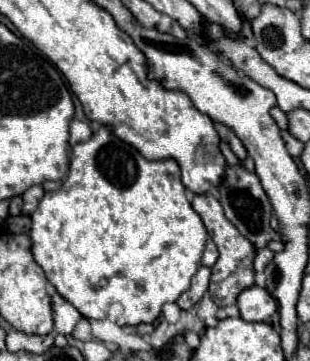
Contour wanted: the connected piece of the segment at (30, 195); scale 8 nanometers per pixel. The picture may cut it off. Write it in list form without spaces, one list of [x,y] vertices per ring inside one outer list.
[[[32,186],[32,188],[28,188],[28,190],[22,194],[22,198],[24,198],[24,210],[22,210],[22,212],[32,212],[32,210],[38,206],[42,194],[44,194],[42,186]]]

